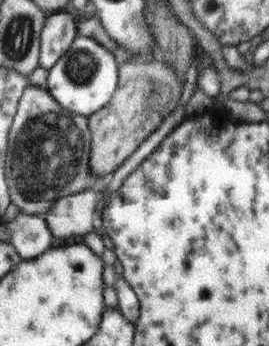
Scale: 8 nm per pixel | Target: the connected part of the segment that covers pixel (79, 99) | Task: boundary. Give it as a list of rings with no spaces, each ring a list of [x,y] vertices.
[[[76,35],[69,49],[48,69],[43,88],[63,109],[77,116],[88,118],[111,99],[115,89],[115,79],[119,79],[117,63],[105,46],[95,43],[85,36]]]

